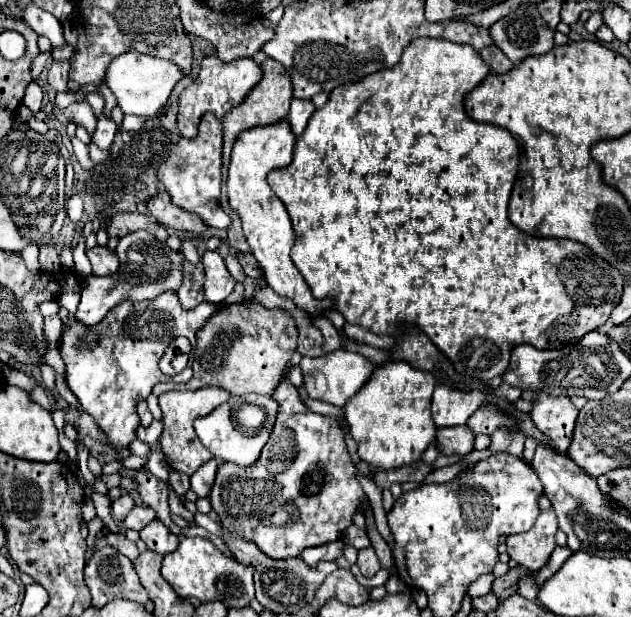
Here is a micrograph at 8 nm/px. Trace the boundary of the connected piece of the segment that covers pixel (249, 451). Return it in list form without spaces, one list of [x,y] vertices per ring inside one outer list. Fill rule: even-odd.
[[[250,393],[250,395],[244,395],[244,397],[230,397],[226,403],[222,403],[220,407],[216,407],[212,413],[208,413],[206,417],[200,417],[196,419],[194,423],[194,429],[202,441],[202,445],[218,459],[218,461],[230,461],[230,463],[236,463],[236,465],[252,465],[262,447],[266,445],[270,433],[272,433],[272,427],[274,427],[274,421],[276,421],[276,413],[278,413],[278,401],[272,397],[272,395],[256,395],[256,393]],[[238,403],[252,403],[252,405],[260,405],[264,407],[266,411],[266,425],[258,431],[258,433],[246,433],[246,431],[238,431],[238,425],[234,423],[232,419],[232,411],[238,407]]]

